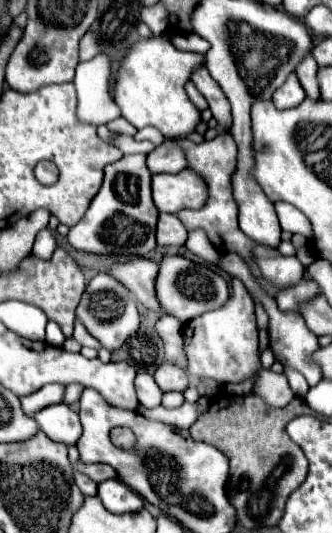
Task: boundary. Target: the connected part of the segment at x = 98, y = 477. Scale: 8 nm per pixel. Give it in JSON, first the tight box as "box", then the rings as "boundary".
{"box":[75,461,117,483],"boundary":[[[77,461],[75,463],[75,469],[77,471],[83,471],[85,475],[89,475],[95,483],[101,483],[101,481],[105,481],[105,479],[115,479],[117,477],[117,473],[115,473],[115,469],[111,469],[109,465],[101,465],[101,463],[81,463],[81,461]]]}

